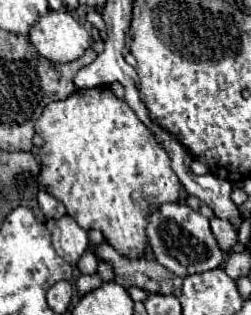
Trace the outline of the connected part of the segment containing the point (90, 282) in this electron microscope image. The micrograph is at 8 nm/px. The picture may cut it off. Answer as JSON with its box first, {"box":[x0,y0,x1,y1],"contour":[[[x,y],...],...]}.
{"box":[77,273,103,295],"contour":[[[93,273],[93,275],[81,275],[77,279],[77,291],[79,291],[79,295],[85,295],[85,293],[97,289],[101,283],[103,283],[103,279],[97,273]]]}

